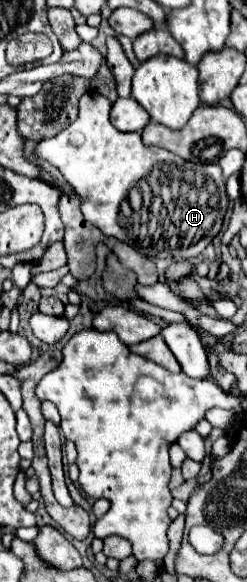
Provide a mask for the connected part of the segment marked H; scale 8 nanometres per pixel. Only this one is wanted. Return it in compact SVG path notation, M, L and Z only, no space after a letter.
M88 91L80 99L78 119L52 139L36 145L34 155L50 165L58 167L74 191L82 199L82 215L88 223L98 227L104 235L116 237L122 243L134 247L146 257L196 257L212 239L220 233L228 207L222 169L216 163L190 163L182 157L142 143L140 133L122 133L112 127L110 115L112 103L96 93Z

